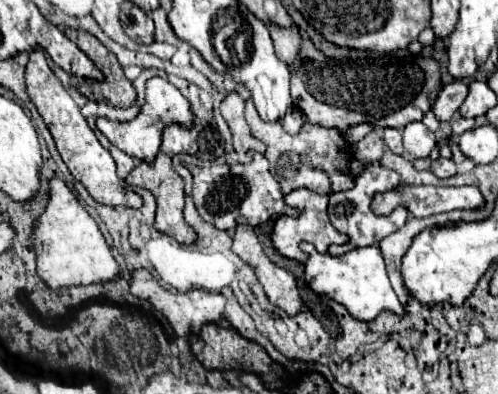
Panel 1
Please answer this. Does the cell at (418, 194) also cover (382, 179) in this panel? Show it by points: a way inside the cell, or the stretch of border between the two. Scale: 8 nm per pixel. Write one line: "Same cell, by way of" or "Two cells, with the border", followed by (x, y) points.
Two cells, with the border (401, 184), (395, 189), (378, 193), (372, 199), (371, 208), (376, 215), (386, 216), (391, 215), (396, 207), (404, 206), (410, 215)

